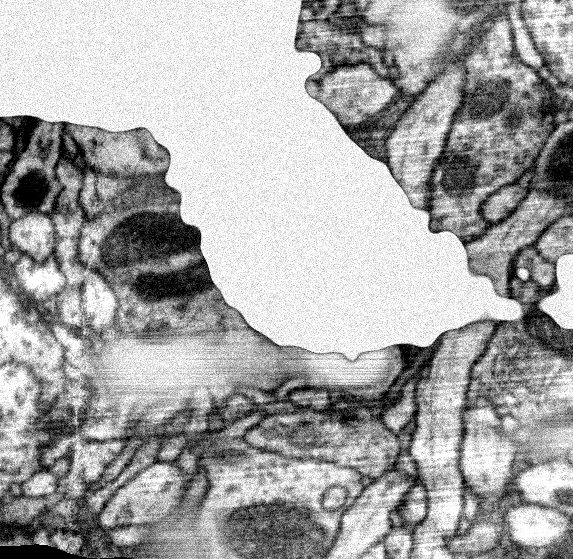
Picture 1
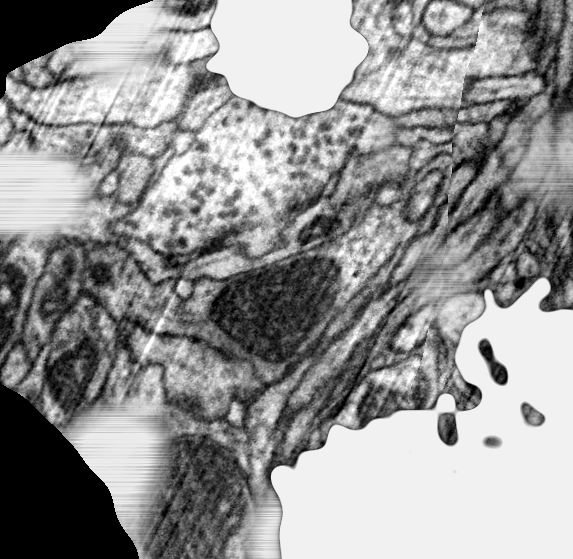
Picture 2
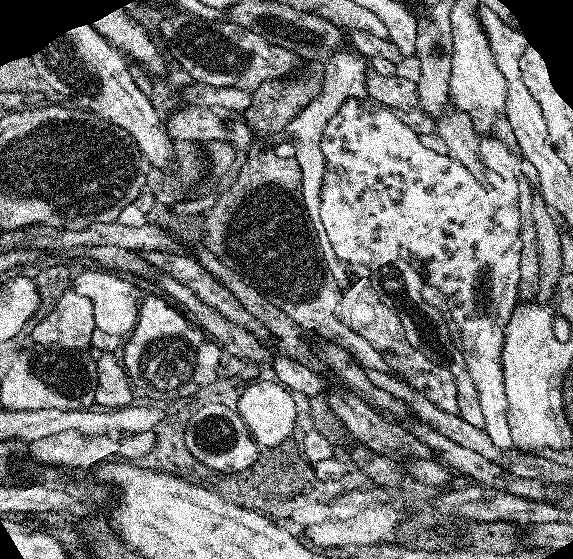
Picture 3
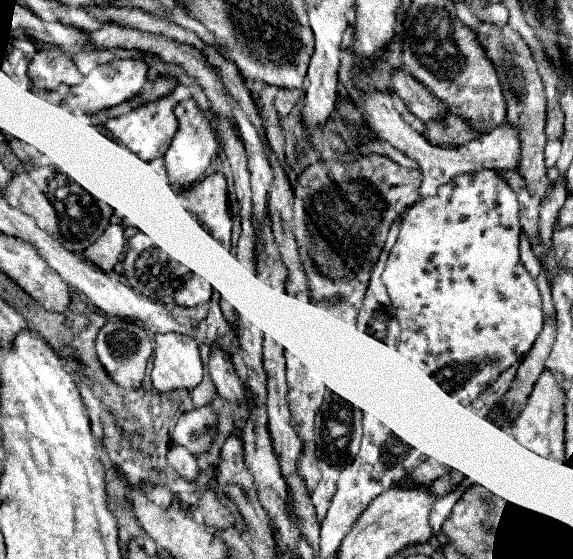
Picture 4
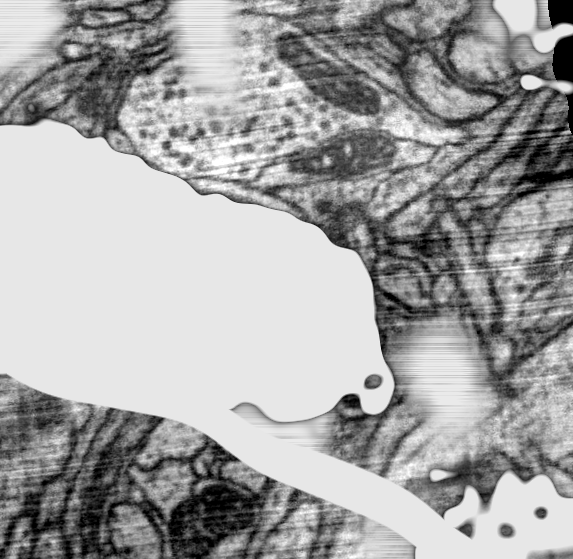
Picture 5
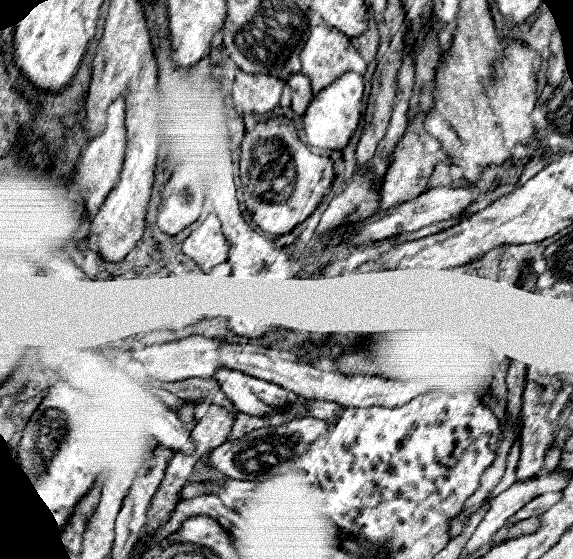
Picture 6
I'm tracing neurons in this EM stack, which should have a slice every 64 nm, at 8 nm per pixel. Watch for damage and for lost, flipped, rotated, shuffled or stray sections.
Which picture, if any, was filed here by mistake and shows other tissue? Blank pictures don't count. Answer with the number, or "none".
1

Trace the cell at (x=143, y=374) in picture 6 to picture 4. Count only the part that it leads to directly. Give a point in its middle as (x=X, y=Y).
(x=184, y=465)

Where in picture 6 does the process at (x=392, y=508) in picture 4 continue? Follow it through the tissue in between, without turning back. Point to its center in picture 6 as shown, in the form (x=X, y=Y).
(x=200, y=529)

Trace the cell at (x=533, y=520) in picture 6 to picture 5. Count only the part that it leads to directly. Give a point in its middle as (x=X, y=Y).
(x=146, y=11)

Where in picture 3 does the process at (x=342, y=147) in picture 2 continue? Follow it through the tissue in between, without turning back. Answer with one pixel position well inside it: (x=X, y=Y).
(x=419, y=221)

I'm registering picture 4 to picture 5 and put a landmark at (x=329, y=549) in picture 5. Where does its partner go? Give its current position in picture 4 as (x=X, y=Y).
(x=12, y=304)

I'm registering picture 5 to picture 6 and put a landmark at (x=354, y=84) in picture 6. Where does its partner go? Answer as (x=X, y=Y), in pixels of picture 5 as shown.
(x=146, y=462)

